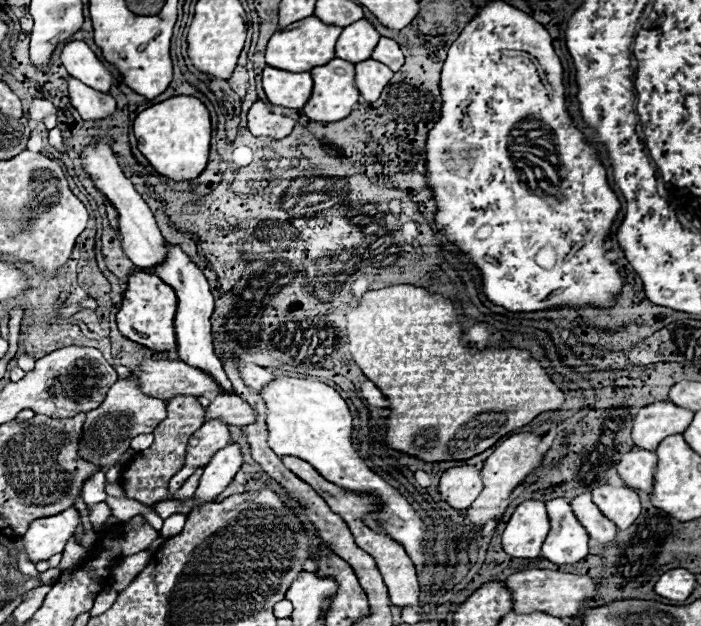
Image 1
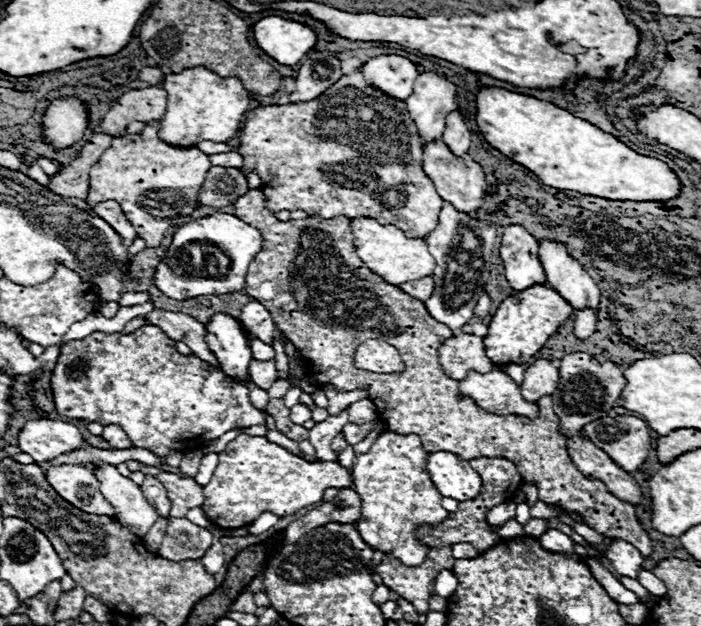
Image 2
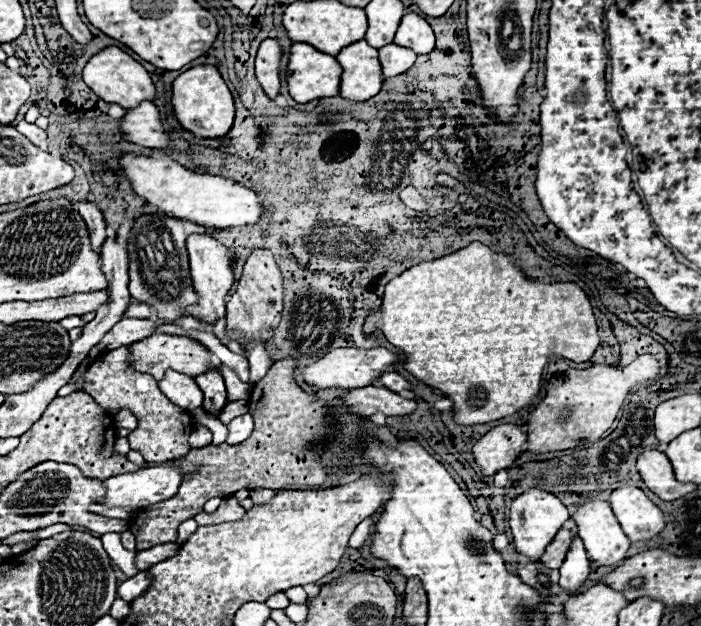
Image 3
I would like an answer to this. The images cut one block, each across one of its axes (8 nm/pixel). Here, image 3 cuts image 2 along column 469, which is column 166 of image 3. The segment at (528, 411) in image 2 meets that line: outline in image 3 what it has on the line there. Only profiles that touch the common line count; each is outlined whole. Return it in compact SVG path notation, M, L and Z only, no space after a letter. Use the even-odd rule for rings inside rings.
M166 372L166 376L158 382L162 394L166 394L166 398L170 402L174 402L176 406L184 408L184 410L196 410L202 406L202 390L198 388L196 380L188 374L180 374L180 372Z

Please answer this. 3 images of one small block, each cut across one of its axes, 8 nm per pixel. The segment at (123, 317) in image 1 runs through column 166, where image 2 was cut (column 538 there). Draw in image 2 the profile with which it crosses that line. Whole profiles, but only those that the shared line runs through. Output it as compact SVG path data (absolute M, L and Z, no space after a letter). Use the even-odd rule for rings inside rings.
M532 286L524 292L508 296L500 308L496 310L490 326L488 336L484 338L486 356L496 366L504 366L508 362L514 364L526 364L534 354L538 354L544 346L544 342L558 330L558 326L572 314L574 310L548 286Z

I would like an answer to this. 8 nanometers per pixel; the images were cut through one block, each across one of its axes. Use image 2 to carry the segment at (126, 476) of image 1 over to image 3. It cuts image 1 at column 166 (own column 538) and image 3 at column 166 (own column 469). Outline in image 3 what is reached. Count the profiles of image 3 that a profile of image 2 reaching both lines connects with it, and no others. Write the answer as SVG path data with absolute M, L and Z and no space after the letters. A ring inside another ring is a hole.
M122 346L98 356L84 376L84 392L90 394L102 410L120 412L128 408L138 418L138 428L128 436L130 448L138 450L146 462L166 462L182 458L190 452L188 436L194 430L190 412L178 408L158 388L158 380L150 374L136 372L128 362L130 346Z

